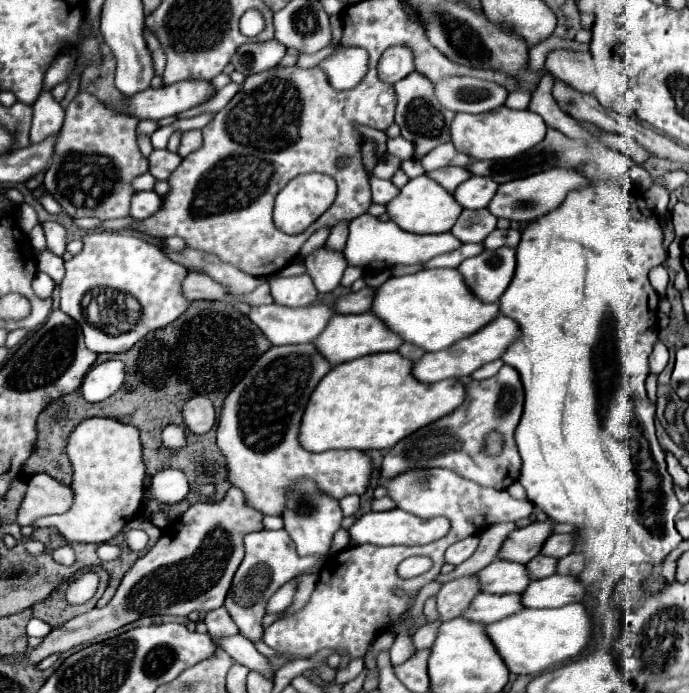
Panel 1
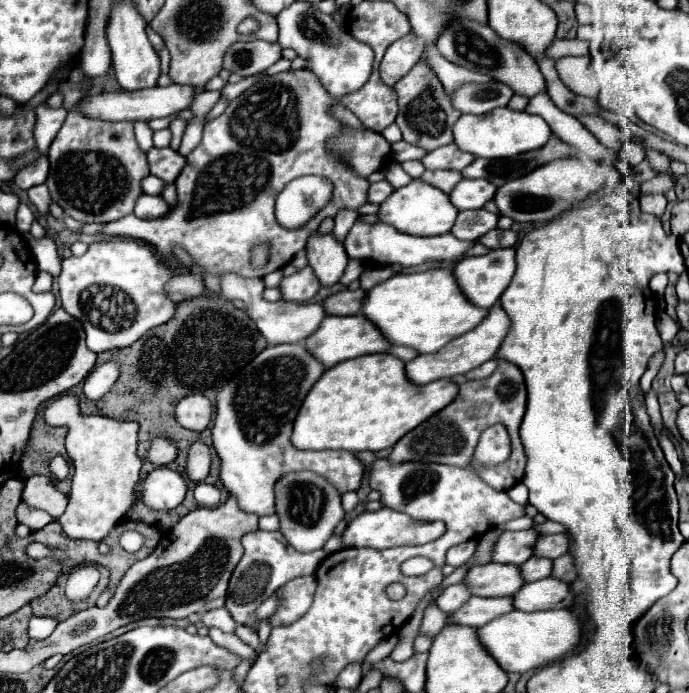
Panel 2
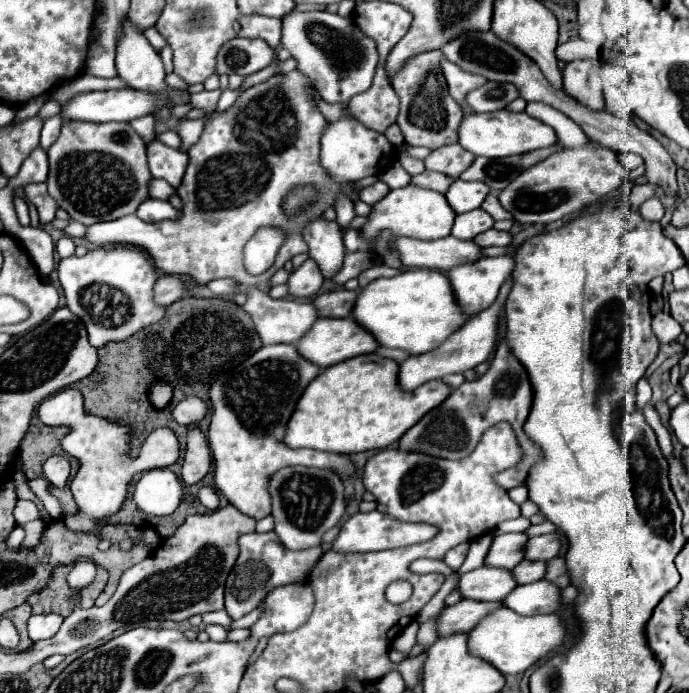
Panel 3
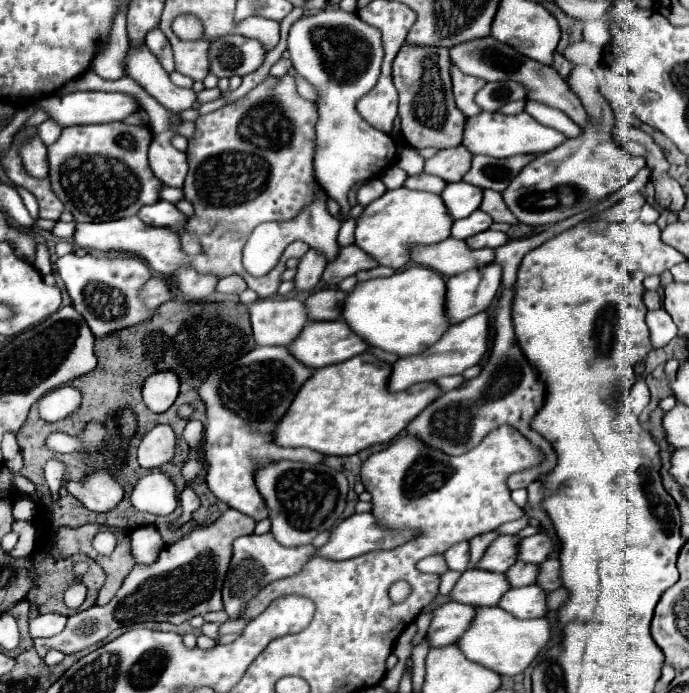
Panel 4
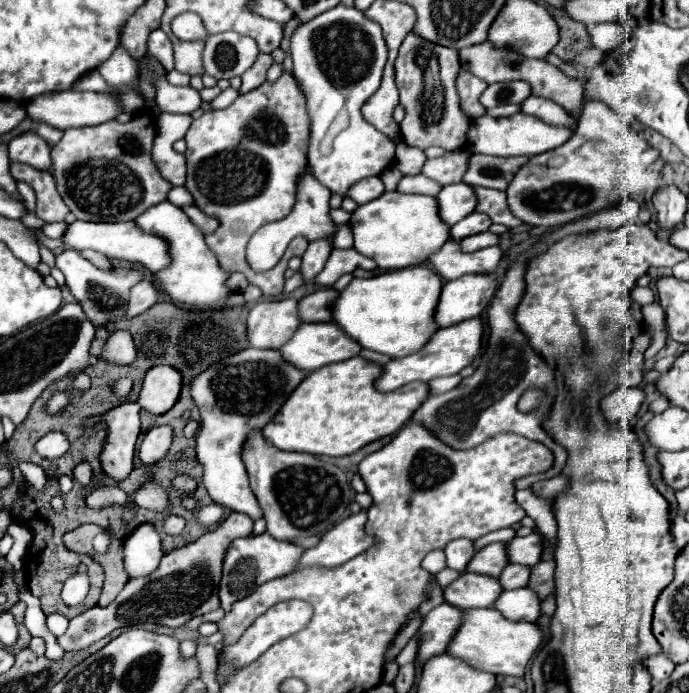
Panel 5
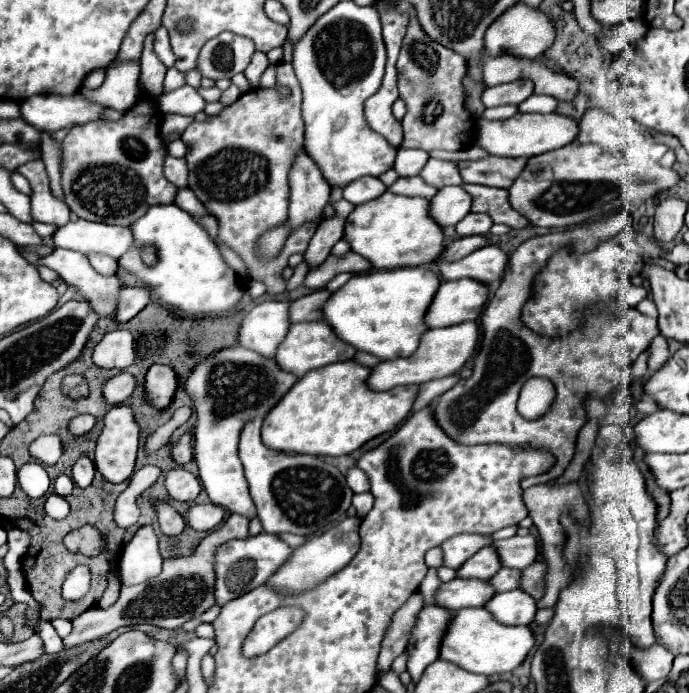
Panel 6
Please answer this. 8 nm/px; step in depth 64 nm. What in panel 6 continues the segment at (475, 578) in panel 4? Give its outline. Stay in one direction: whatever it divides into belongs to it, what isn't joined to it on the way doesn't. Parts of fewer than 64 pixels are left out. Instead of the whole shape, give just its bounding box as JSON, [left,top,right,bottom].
[434,578,494,612]

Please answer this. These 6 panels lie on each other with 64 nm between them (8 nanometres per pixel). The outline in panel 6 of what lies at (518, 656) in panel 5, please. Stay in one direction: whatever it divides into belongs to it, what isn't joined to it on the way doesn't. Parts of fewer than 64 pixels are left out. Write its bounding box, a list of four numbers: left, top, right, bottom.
[440,608,534,674]

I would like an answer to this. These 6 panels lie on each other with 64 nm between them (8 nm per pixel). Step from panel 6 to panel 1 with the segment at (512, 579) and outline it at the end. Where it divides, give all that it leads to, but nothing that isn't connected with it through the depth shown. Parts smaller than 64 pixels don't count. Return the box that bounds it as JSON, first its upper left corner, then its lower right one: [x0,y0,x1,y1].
[526,554,558,580]

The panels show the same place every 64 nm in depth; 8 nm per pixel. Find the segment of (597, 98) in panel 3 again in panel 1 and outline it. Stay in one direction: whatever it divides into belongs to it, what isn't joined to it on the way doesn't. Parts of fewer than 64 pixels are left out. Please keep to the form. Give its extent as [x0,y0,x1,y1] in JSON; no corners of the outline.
[546,50,596,94]

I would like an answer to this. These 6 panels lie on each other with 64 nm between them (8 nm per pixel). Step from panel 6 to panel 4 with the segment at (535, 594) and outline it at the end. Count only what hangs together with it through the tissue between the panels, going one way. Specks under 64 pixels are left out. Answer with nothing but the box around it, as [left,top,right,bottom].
[536,558,560,592]

